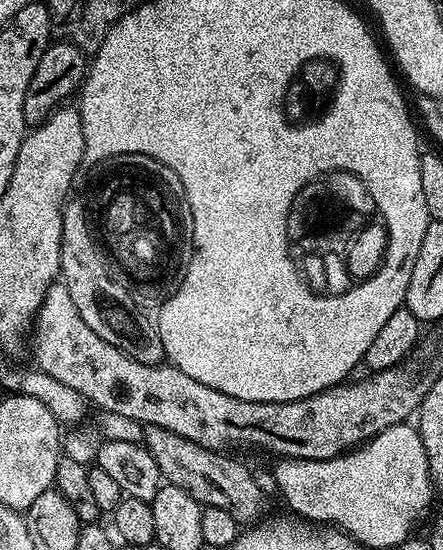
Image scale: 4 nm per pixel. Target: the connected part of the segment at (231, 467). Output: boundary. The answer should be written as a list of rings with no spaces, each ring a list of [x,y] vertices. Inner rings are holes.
[[[145,426],[143,445],[148,448],[149,453],[154,457],[154,461],[157,462],[161,480],[174,484],[180,489],[186,489],[195,500],[201,503],[201,506],[226,509],[231,517],[235,519],[236,523],[242,527],[259,520],[257,518],[264,505],[262,489],[249,469],[238,460],[228,457],[227,455],[229,454],[208,450],[194,441],[189,441],[161,427]]]

